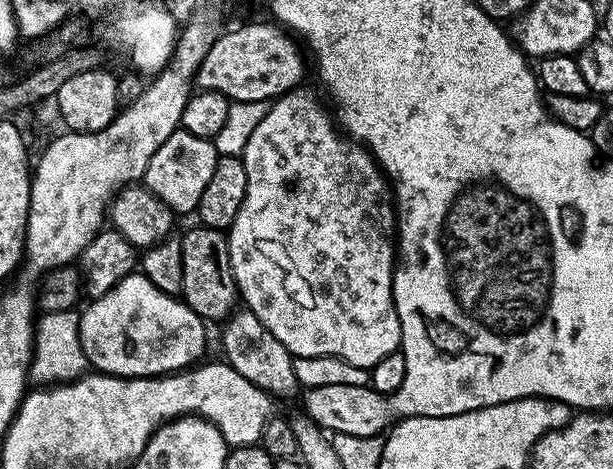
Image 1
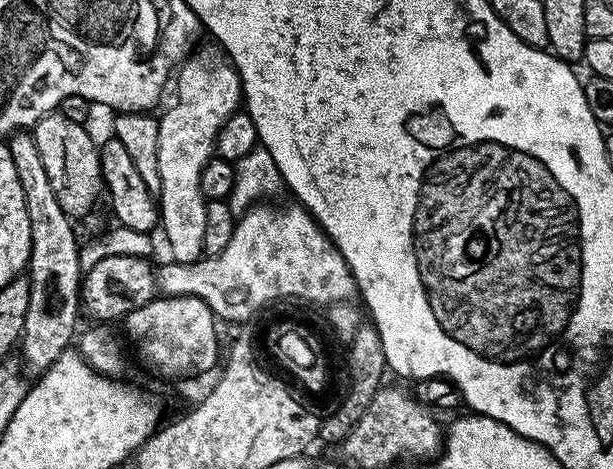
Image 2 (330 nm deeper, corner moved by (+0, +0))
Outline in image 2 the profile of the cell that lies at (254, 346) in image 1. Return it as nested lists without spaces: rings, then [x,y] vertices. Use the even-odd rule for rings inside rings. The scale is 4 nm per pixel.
[[[219,51],[216,52],[204,52],[200,56],[200,60],[189,59],[179,69],[174,80],[176,101],[158,116],[160,121],[158,126],[158,174],[162,174],[162,190],[158,194],[160,224],[162,232],[164,228],[165,238],[168,239],[168,248],[172,251],[171,259],[178,264],[192,264],[204,256],[202,237],[206,235],[206,201],[200,185],[202,170],[207,166],[208,161],[213,159],[218,130],[222,130],[226,120],[237,112],[242,104],[240,76],[231,63]]]

